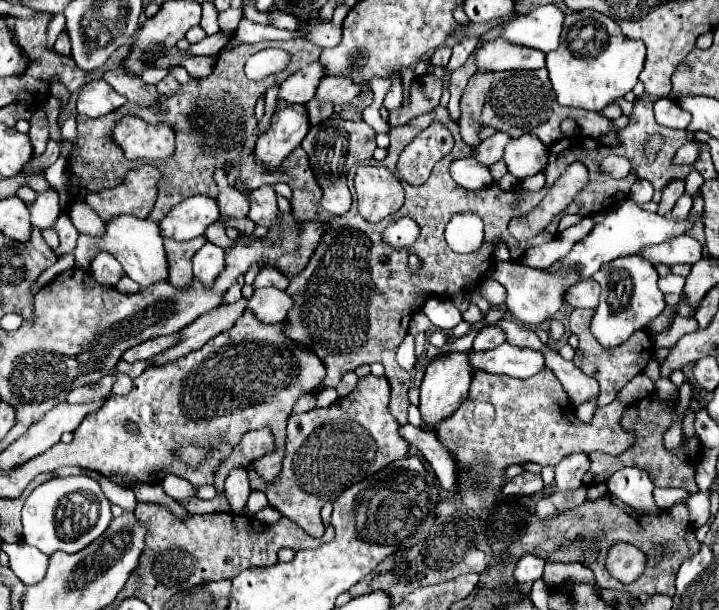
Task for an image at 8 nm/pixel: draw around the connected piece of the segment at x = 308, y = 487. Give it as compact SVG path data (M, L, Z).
M365 375L359 379L357 387L337 403L325 409L313 409L301 415L291 415L289 425L287 425L287 455L283 459L283 471L279 475L277 483L265 483L257 471L247 471L249 473L249 485L251 489L263 491L279 513L287 515L291 521L295 521L299 527L303 527L309 535L321 537L325 533L323 521L321 521L321 507L329 501L335 501L341 491L351 487L355 483L355 477L365 477L373 475L385 465L397 461L399 457L405 457L409 451L409 443L401 439L399 435L399 423L391 417L387 405L389 405L389 381L385 377L375 377L375 375Z

